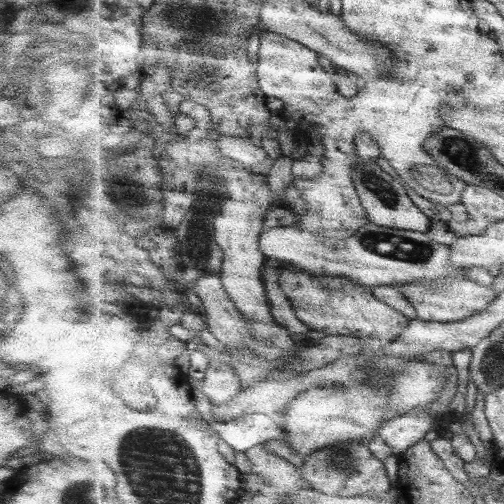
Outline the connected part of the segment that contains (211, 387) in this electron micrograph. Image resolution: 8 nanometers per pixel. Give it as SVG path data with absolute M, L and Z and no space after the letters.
M219 360L207 370L203 383L201 389L214 406L226 405L244 391L235 369Z

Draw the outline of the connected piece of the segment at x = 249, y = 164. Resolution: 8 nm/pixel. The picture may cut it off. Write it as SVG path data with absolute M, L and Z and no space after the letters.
M221 135L218 141L223 156L243 163L243 166L248 169L253 169L270 158L262 145L258 147L258 144L254 144L249 136Z

